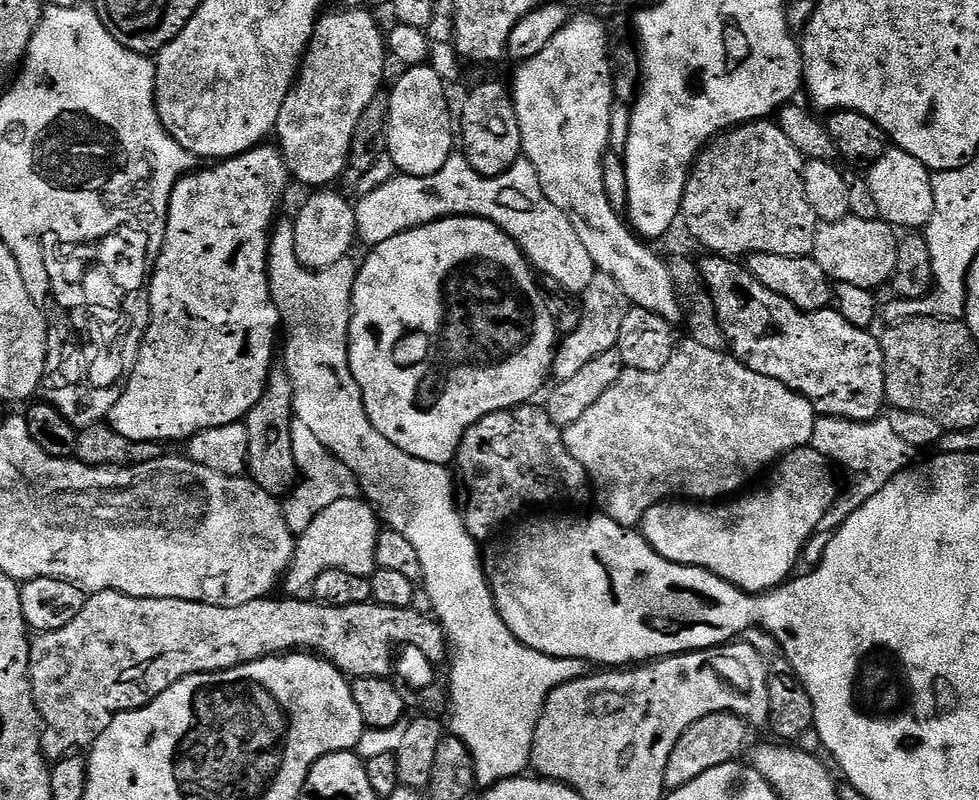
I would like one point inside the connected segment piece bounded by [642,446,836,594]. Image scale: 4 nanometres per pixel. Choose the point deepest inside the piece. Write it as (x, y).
(753, 542)

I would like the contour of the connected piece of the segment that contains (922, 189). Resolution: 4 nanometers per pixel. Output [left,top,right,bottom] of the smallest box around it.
[867,146,934,230]

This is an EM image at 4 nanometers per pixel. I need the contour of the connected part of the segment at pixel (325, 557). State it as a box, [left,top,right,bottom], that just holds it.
[282,496,382,598]

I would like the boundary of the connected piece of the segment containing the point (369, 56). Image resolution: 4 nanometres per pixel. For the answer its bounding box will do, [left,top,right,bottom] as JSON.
[274,7,386,190]

